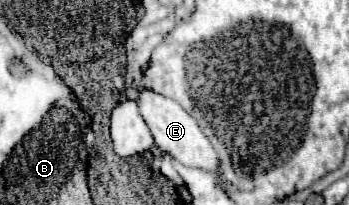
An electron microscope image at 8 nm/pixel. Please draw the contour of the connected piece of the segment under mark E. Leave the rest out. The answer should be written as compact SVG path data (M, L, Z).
M143 91L139 97L139 109L141 109L141 115L143 115L145 123L149 125L151 135L161 151L169 153L185 167L195 167L195 169L203 169L209 173L219 173L221 161L219 161L219 155L215 153L211 141L207 141L205 133L197 125L197 121L177 101L167 99L167 97L153 93L153 91Z

